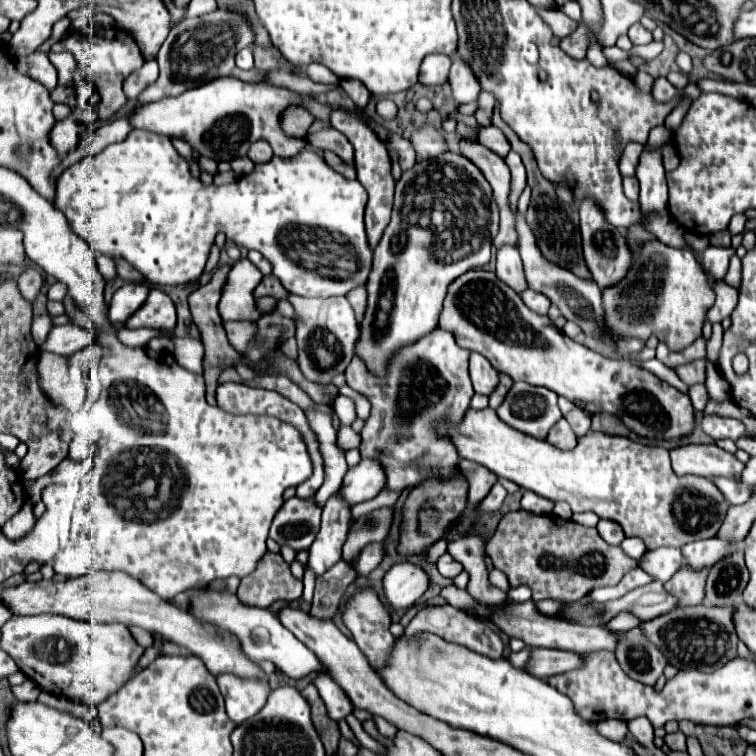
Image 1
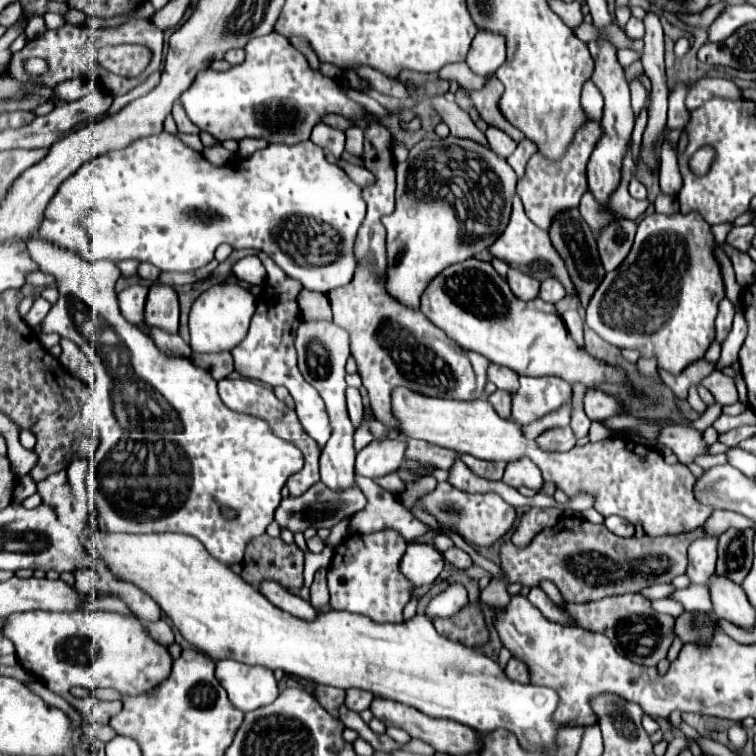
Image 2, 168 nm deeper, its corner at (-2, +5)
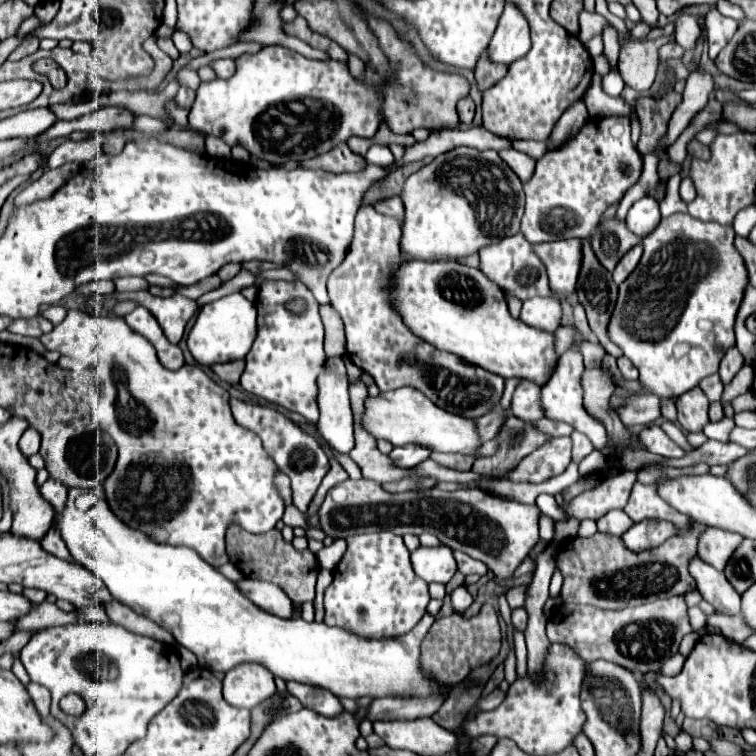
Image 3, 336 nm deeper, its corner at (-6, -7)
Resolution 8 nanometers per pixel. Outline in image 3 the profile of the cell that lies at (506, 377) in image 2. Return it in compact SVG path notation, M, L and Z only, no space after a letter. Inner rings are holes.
M522 380L514 390L510 414L526 422L540 420L544 416L540 408L540 386L528 380Z

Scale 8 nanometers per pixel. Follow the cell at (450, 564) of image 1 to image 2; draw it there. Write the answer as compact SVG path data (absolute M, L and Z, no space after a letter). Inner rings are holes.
M452 546L450 550L446 550L446 552L444 552L444 558L446 558L450 564L454 564L456 568L462 568L462 570L466 570L466 568L472 566L470 554L464 552L464 550L460 550L460 548L456 548L456 546Z

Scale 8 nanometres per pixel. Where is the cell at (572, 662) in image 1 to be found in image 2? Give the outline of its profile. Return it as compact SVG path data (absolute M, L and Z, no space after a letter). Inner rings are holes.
M510 658L508 666L506 666L506 676L508 676L512 682L526 684L526 682L528 682L528 668L526 668L526 664L522 664L520 660Z

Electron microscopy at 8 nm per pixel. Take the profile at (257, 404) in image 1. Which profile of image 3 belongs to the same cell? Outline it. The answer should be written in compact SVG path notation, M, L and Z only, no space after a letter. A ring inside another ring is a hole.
M230 398L230 408L234 414L234 420L252 430L254 434L258 434L262 438L262 444L266 448L266 452L274 458L274 462L280 466L280 470L292 480L292 502L300 512L308 510L308 504L312 502L322 478L326 476L326 472L330 470L330 462L324 454L324 450L320 448L320 444L304 434L288 416L284 416L282 412L278 412L272 406L262 406L262 404L252 404L252 402L244 402L238 398ZM296 452L304 452L304 454L296 454Z

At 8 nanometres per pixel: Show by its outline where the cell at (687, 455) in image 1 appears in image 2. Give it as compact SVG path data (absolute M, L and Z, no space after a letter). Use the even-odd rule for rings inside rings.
M664 426L658 432L658 444L668 446L680 462L690 464L696 456L700 456L706 448L702 440L702 432L696 432L692 428L682 428L682 426Z

